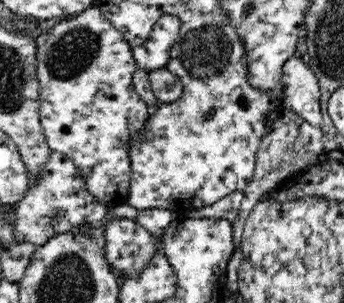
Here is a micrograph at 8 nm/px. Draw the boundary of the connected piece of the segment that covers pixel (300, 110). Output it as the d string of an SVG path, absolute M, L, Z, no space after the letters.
M292 56L285 61L282 81L286 86L286 105L289 115L299 118L314 127L320 127L325 119L325 110L320 104L320 84L309 64Z

